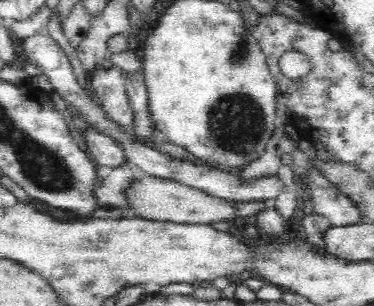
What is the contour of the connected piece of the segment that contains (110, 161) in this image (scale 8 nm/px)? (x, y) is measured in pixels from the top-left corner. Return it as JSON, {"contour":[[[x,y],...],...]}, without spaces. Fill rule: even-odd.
{"contour":[[[90,126],[82,131],[83,140],[85,140],[86,150],[99,165],[106,165],[111,168],[117,167],[125,160],[121,148],[115,143],[115,140],[107,135],[98,133]]]}

